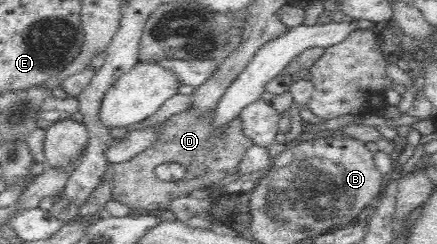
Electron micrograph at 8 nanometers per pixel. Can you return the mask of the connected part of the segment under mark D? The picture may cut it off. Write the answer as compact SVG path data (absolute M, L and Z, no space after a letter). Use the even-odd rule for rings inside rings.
M195 108L180 111L165 120L157 141L145 148L143 153L123 163L109 164L102 181L109 180L113 184L113 200L131 209L166 210L173 199L215 186L227 175L235 174L252 142L243 134L240 116L233 120L221 137L216 137L213 115L215 110L202 116L199 116ZM169 162L187 168L183 179L164 182L157 177L156 167Z

